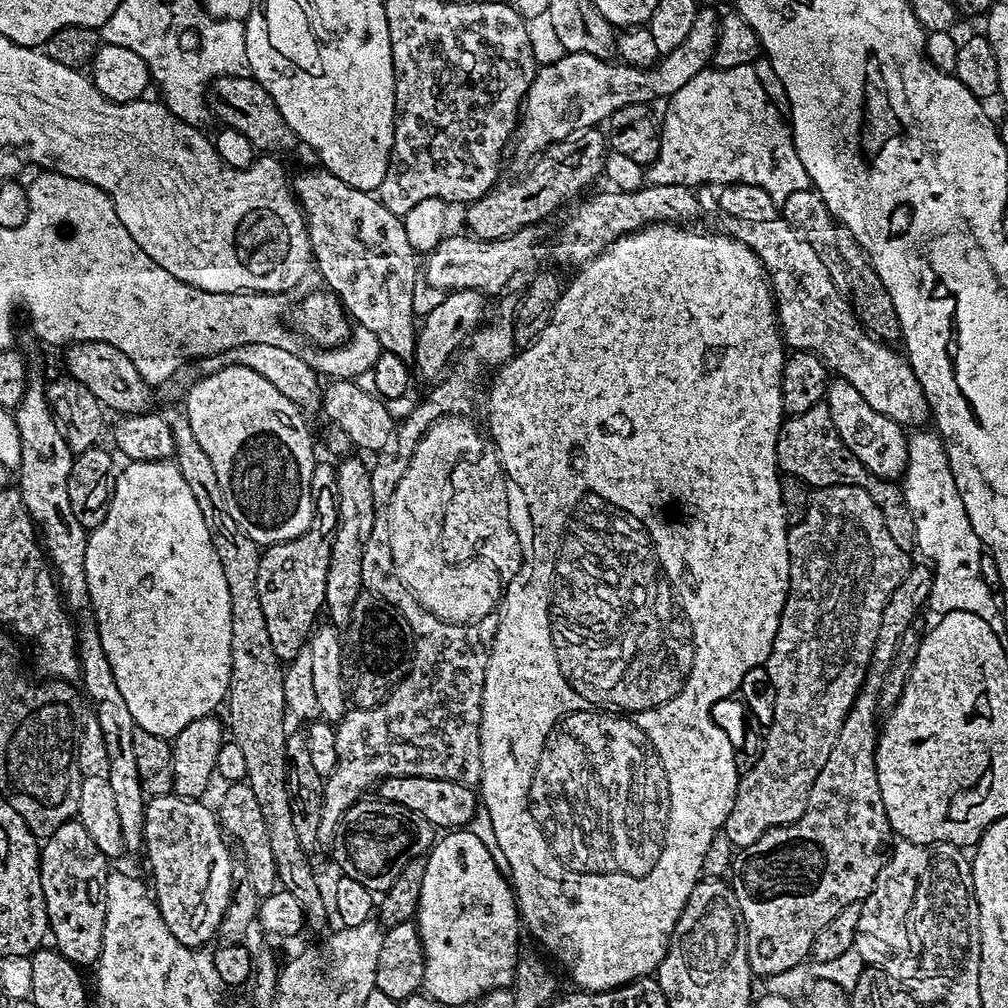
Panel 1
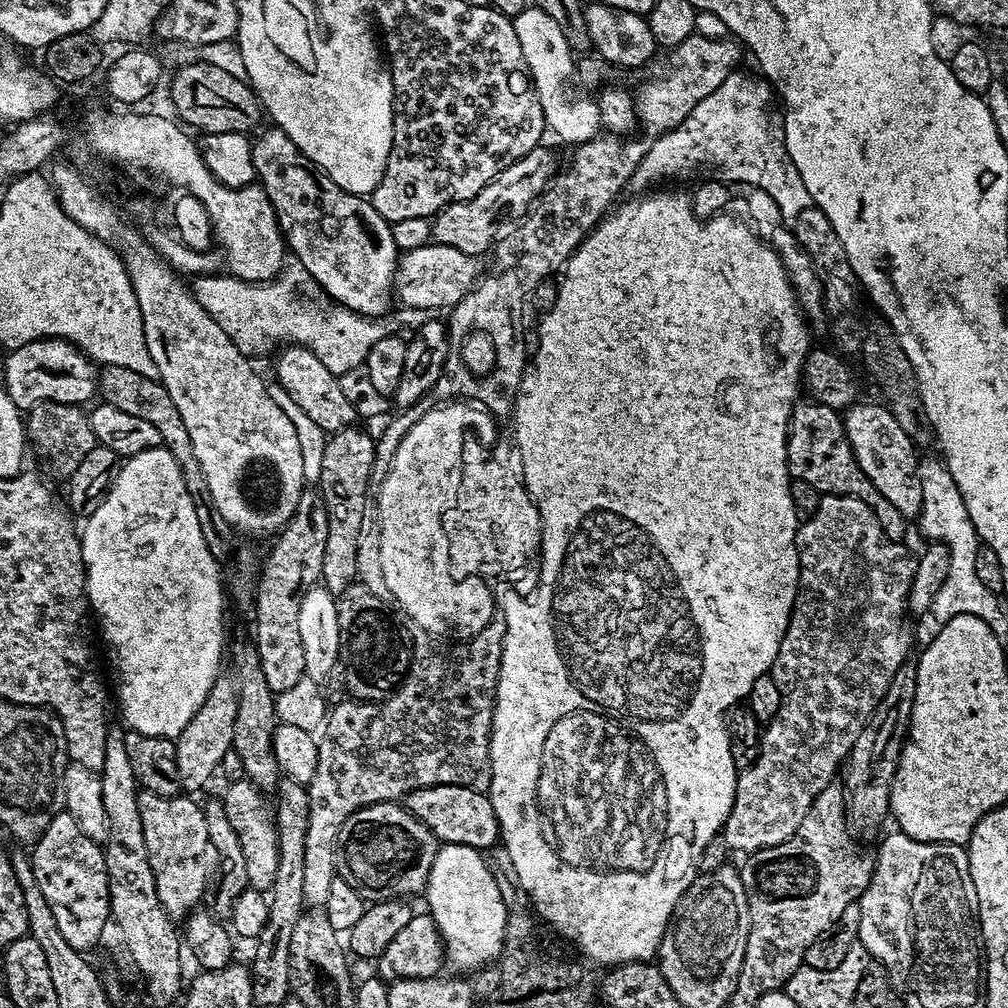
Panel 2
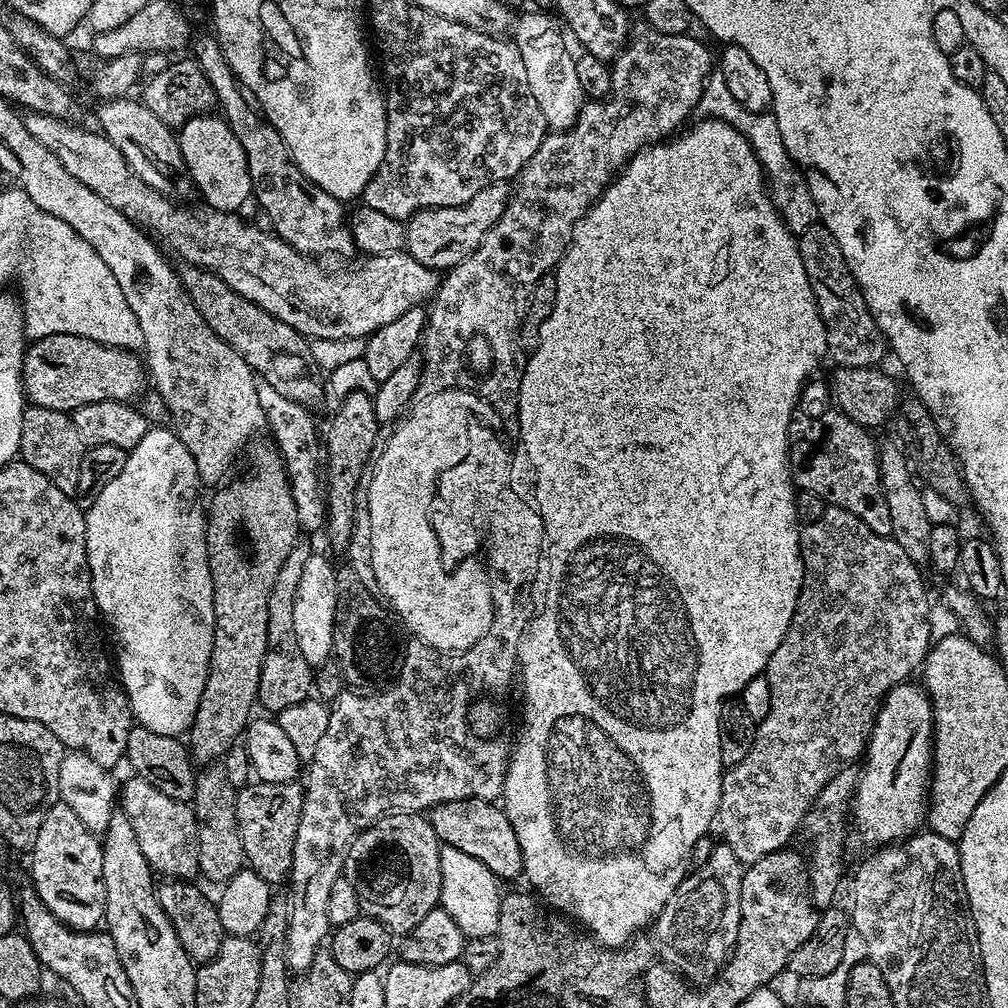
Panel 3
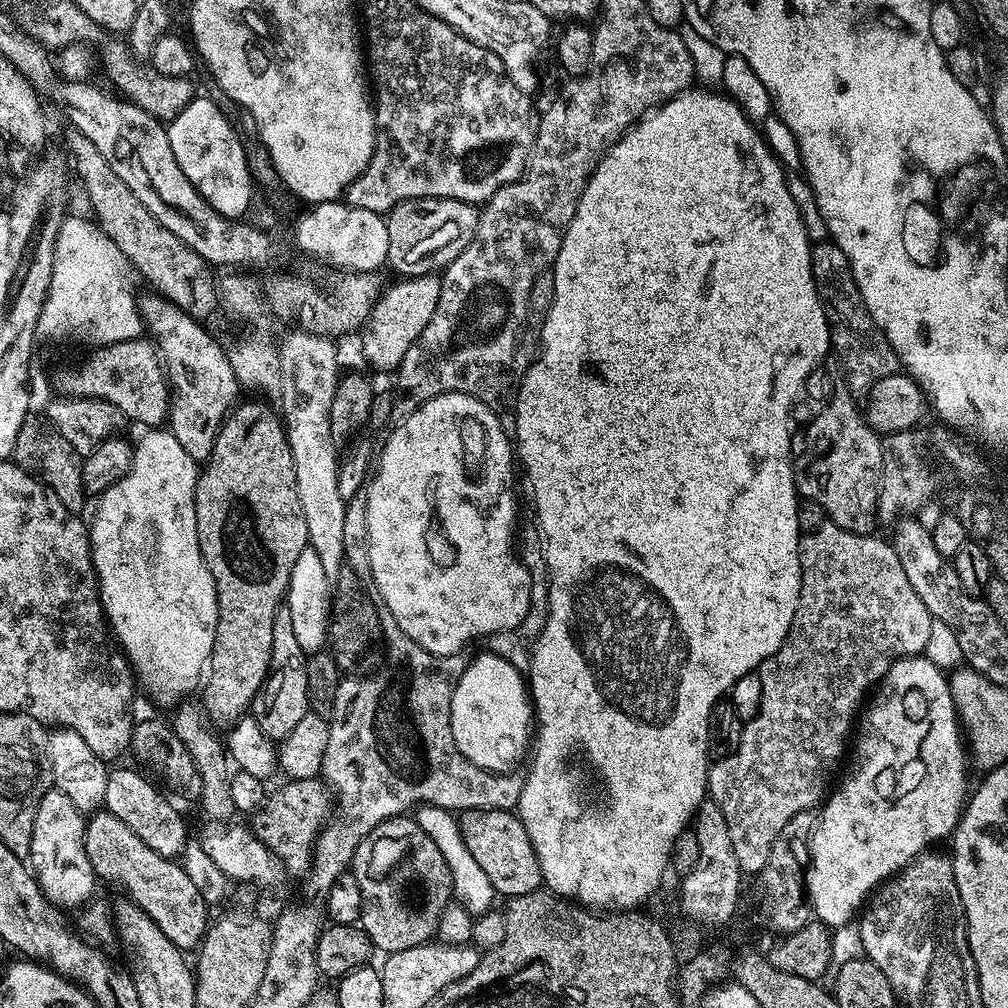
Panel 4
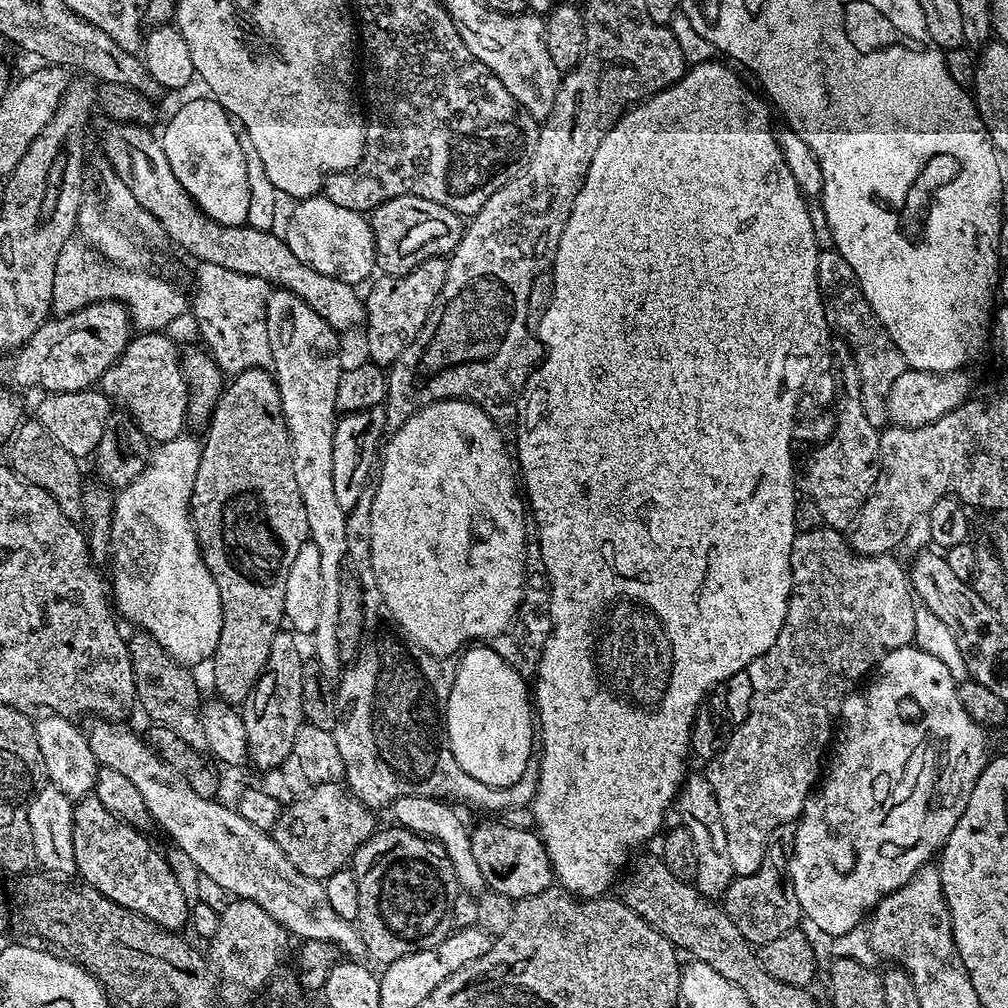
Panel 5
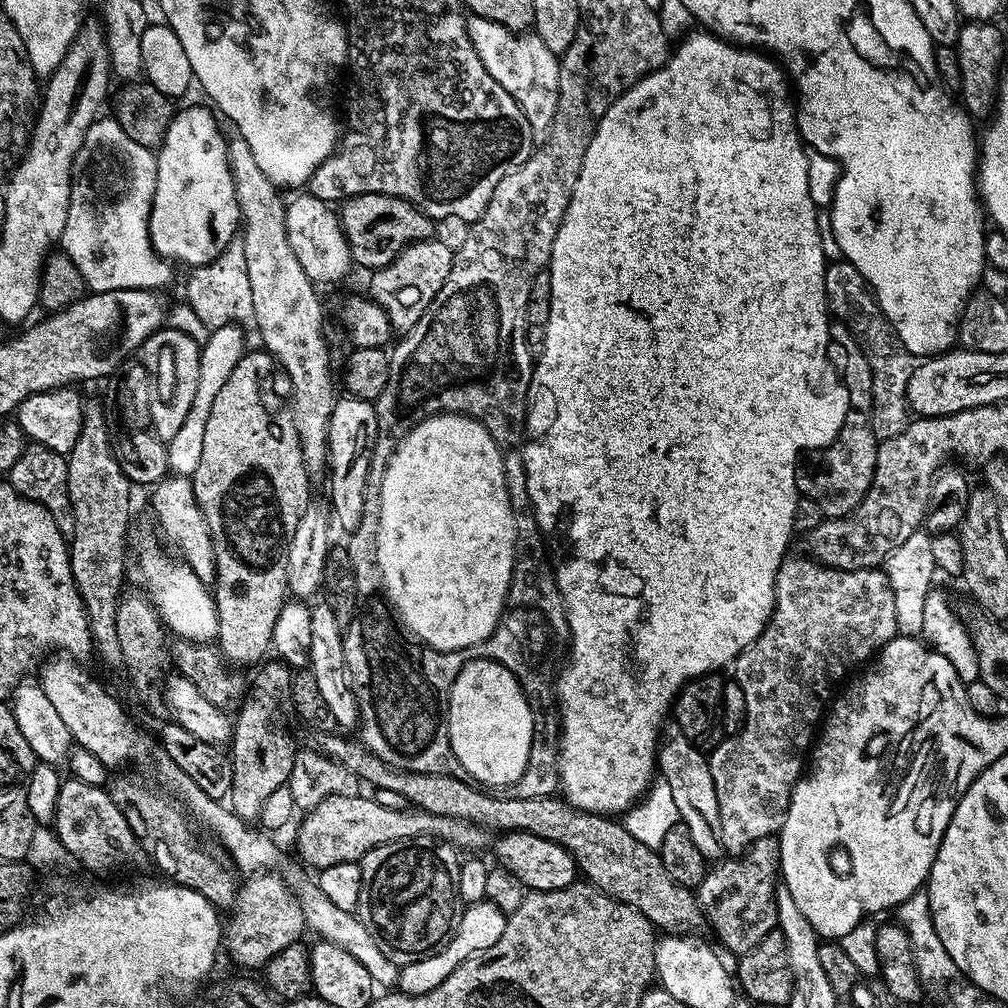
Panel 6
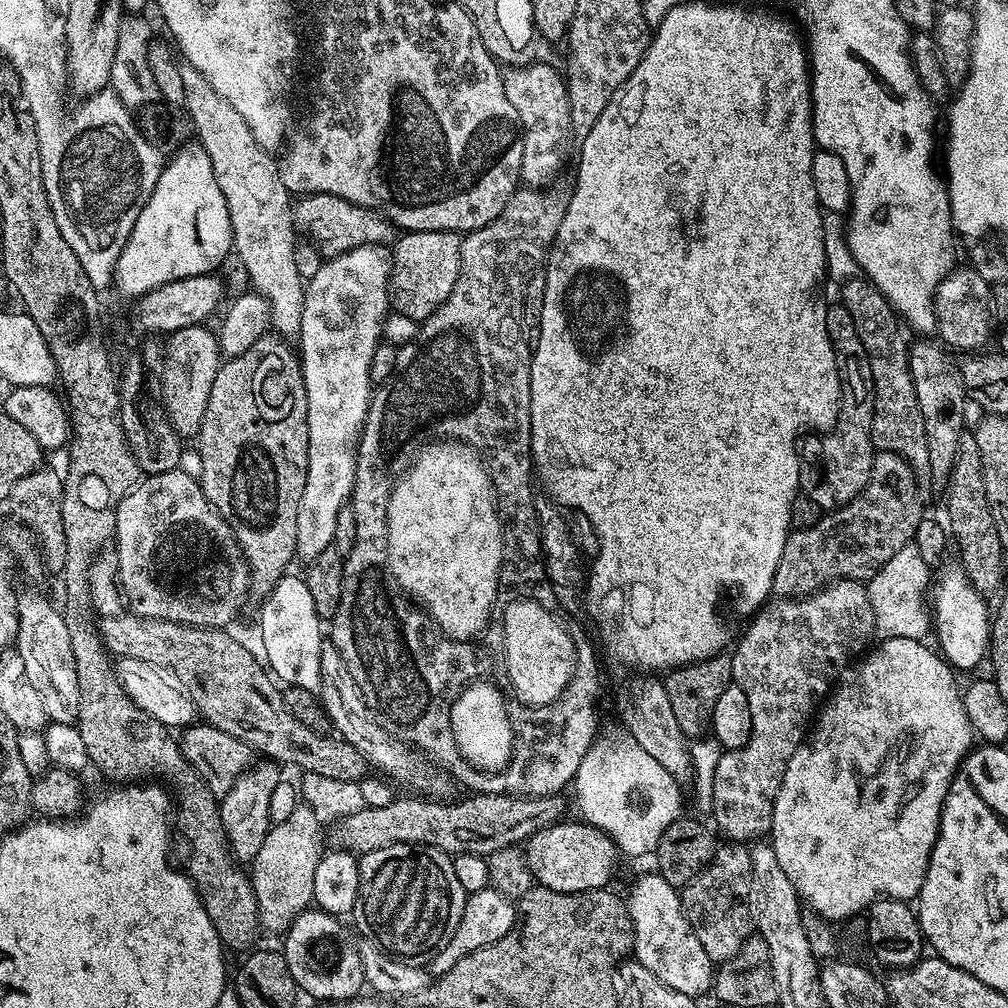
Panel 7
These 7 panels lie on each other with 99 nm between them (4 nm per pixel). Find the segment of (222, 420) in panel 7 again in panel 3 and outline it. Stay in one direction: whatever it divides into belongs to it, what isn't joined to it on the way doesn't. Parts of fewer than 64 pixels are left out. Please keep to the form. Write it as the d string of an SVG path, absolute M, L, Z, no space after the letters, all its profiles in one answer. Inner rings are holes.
M272 442L267 444L253 443L247 449L249 468L241 476L236 476L225 488L220 488L212 496L212 501L206 504L206 523L204 526L204 537L208 547L208 565L212 575L212 601L216 611L216 625L212 631L212 653L208 663L208 677L202 690L202 698L198 702L198 710L192 719L192 727L186 733L186 747L195 763L200 766L207 766L225 757L233 745L245 735L246 729L253 719L252 707L255 709L258 704L258 686L260 685L260 675L262 674L262 662L268 649L268 635L266 634L266 622L268 621L268 599L270 590L274 590L274 578L278 578L278 570L282 570L282 562L290 554L290 550L296 547L301 539L302 531L299 524L298 512L295 509L294 498L291 497L291 486L288 481L287 470L279 449Z

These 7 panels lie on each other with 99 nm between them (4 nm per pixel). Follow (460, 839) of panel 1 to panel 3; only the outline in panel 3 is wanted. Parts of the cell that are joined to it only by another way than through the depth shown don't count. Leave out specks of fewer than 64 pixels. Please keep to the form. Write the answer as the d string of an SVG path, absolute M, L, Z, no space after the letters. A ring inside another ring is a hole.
M447 846L441 847L440 861L442 862L442 890L439 907L444 908L446 914L454 918L454 922L458 922L465 937L496 935L502 888L495 874L486 866L482 866L478 858L470 858L470 854L462 854L462 850L454 850Z

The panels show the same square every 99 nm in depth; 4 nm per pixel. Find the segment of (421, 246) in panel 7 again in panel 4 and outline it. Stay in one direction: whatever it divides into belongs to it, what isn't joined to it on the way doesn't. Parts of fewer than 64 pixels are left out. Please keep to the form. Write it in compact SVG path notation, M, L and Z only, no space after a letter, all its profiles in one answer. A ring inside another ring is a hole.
M436 274L409 276L397 281L397 284L392 284L389 288L387 285L381 291L379 300L372 307L358 336L360 352L364 355L365 362L388 374L395 373L402 358L406 358L410 346L414 346L422 330L430 326L430 318L434 318L434 306L438 306L438 294L442 294L441 277Z

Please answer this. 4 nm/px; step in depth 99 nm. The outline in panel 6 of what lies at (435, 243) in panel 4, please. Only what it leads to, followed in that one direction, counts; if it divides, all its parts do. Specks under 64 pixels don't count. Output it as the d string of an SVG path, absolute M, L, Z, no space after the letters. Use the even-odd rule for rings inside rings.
M362 194L349 196L338 208L341 230L348 240L350 254L357 265L367 270L384 268L402 249L420 240L433 239L434 221L425 212L416 209L415 204L397 196L386 194Z

